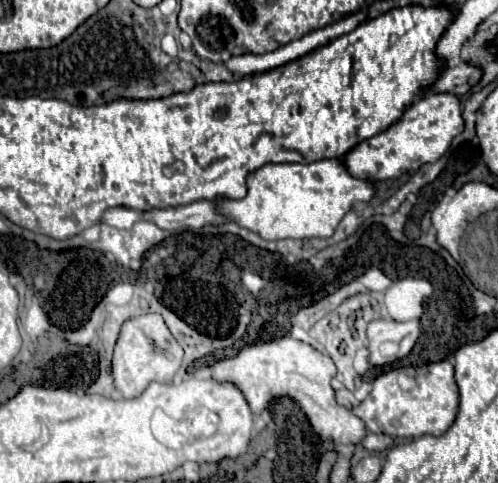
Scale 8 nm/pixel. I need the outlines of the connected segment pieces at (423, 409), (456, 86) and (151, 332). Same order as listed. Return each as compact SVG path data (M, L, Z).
M444 359L420 367L402 367L382 373L376 377L370 395L352 411L364 421L370 433L384 433L390 437L442 435L456 419L458 401L454 365Z
M462 63L462 65L454 67L454 69L444 67L440 71L440 77L426 91L432 91L432 93L452 93L456 97L462 97L464 93L470 91L472 85L478 83L480 75L482 75L480 69L472 67L468 63Z
M146 313L146 315L130 317L122 325L118 341L114 345L114 353L112 353L114 385L124 395L124 399L134 399L152 381L170 383L182 365L182 355L184 355L184 351L182 351L180 343L172 337L162 315Z

